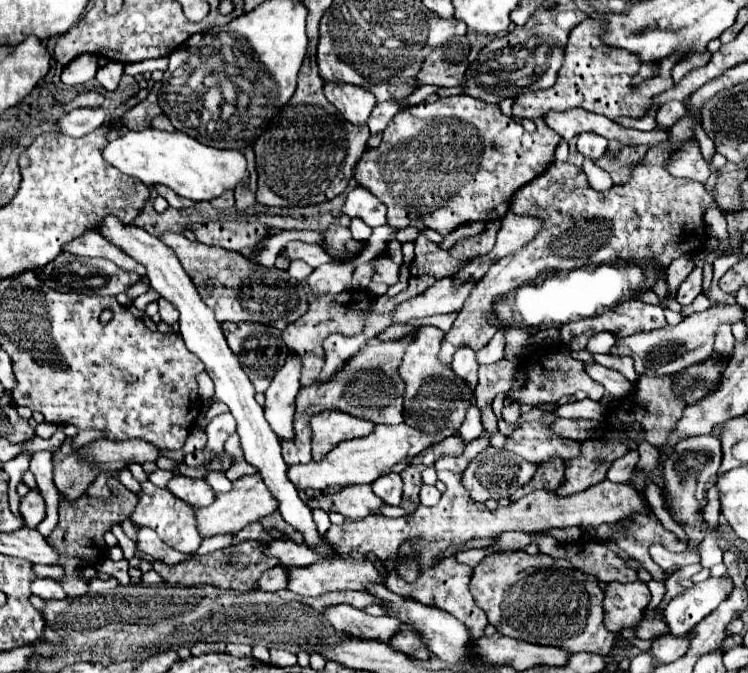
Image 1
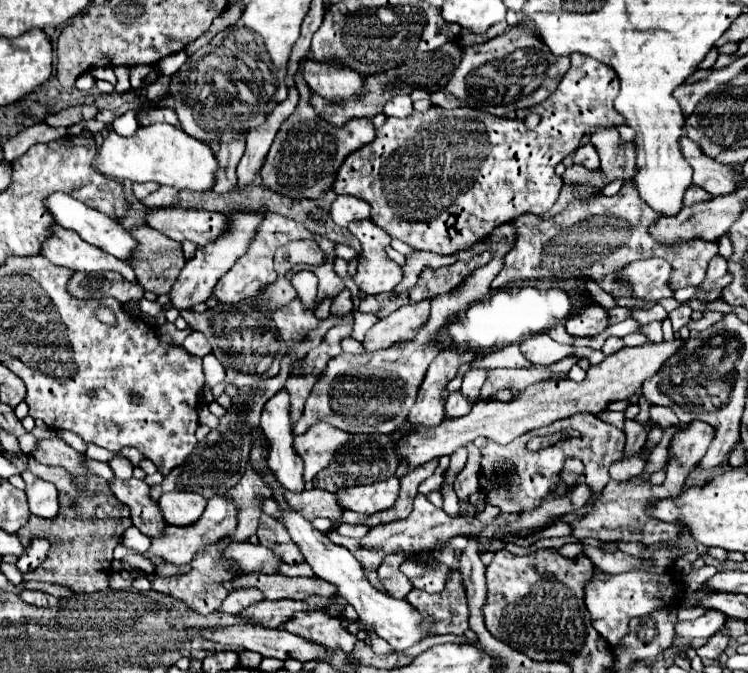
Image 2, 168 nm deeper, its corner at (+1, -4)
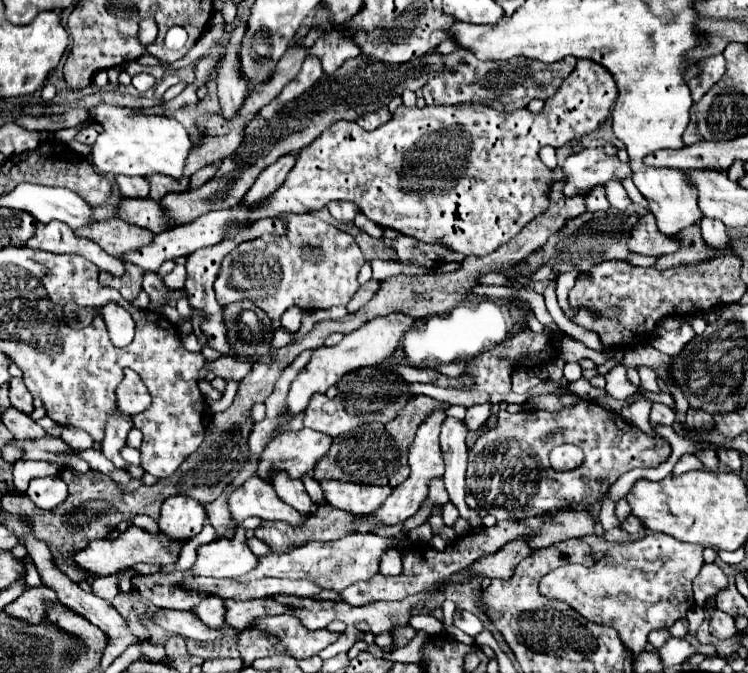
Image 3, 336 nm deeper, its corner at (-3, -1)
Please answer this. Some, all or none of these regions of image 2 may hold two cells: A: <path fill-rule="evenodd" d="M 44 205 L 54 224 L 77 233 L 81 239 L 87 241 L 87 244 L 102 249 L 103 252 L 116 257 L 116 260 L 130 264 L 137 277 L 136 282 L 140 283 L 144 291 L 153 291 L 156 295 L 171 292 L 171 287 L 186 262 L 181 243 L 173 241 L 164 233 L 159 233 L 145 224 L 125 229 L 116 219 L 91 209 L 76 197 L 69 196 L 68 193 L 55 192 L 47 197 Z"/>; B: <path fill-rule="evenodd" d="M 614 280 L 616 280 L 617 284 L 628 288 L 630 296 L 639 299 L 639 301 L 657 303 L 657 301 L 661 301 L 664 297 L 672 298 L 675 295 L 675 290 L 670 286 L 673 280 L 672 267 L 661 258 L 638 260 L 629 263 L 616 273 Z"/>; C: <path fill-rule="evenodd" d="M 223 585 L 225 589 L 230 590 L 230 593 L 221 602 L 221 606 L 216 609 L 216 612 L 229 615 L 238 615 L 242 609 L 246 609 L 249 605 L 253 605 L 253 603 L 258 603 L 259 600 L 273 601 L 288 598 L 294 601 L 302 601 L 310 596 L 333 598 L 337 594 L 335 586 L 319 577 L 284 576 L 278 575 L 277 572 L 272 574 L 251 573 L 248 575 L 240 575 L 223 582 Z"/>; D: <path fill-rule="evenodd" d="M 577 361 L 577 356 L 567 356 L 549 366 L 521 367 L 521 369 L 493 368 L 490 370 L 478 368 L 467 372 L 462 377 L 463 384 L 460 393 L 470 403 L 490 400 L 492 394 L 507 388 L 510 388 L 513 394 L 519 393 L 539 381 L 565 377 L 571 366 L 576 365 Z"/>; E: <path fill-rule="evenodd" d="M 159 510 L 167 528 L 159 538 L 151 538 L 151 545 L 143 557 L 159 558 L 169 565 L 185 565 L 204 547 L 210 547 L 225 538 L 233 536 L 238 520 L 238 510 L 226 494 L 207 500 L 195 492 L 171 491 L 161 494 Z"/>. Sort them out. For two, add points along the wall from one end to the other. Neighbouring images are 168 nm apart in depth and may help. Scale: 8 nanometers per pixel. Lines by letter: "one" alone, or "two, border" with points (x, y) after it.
A: two, border (128, 229), (136, 242), (131, 264)
B: one
C: two, border (230, 590), (254, 587), (262, 594), (264, 599)
D: two, border (488, 370), (480, 387), (478, 400)
E: two, border (208, 500), (203, 512), (194, 522), (186, 526), (167, 525)

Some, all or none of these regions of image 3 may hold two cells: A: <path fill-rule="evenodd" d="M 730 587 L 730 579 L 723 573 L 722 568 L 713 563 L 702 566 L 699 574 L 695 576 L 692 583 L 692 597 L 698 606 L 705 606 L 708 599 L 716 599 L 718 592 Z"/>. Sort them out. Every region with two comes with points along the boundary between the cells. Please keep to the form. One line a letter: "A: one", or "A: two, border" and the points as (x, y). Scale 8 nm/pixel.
A: one

